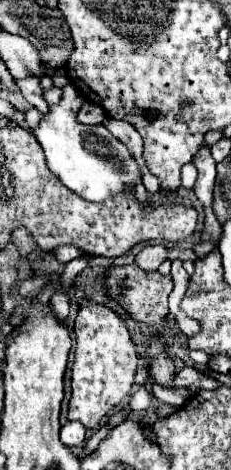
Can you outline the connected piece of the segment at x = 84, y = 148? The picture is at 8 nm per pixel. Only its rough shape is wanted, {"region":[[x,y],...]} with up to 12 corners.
{"region":[[72,84],[32,128],[48,170],[90,202],[142,174]]}

